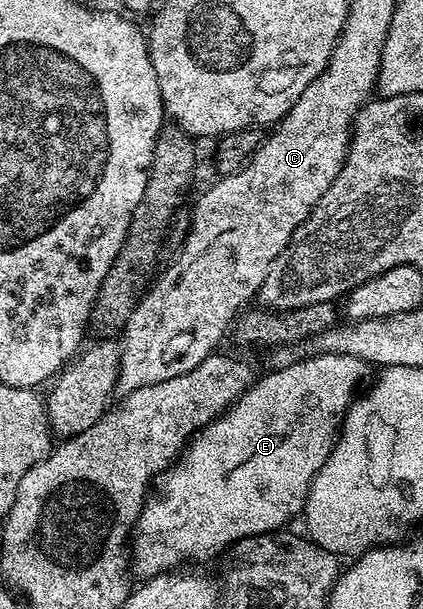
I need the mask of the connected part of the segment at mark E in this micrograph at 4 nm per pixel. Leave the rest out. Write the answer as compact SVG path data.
M312 353L308 359L306 356L300 358L298 363L288 367L277 367L268 370L268 375L260 374L255 382L219 418L214 419L209 425L205 425L198 431L191 442L183 448L182 455L155 480L153 490L148 494L144 502L139 519L134 523L133 534L129 539L130 570L134 574L136 571L140 575L138 578L146 581L155 578L156 575L166 575L174 572L176 569L182 568L179 566L182 563L189 562L190 559L211 559L214 555L221 554L223 550L224 554L228 548L238 543L240 539L248 539L254 535L269 535L286 528L288 526L287 522L294 515L296 518L302 512L309 493L309 485L313 481L313 477L321 469L321 465L325 465L325 461L335 445L339 428L343 425L343 418L346 417L357 392L364 386L363 378L366 377L367 371L369 371L369 364L357 357L334 355L333 353L325 353L324 355Z

